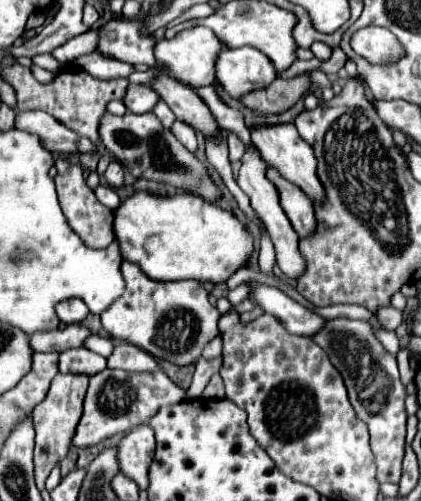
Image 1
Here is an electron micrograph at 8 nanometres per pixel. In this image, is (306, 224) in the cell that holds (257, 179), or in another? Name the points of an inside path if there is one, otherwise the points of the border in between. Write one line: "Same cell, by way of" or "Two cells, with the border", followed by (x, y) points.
Two cells, with the border (269, 167), (267, 173), (278, 189), (280, 206), (282, 206), (286, 216), (290, 219), (292, 228), (298, 234), (299, 239)

